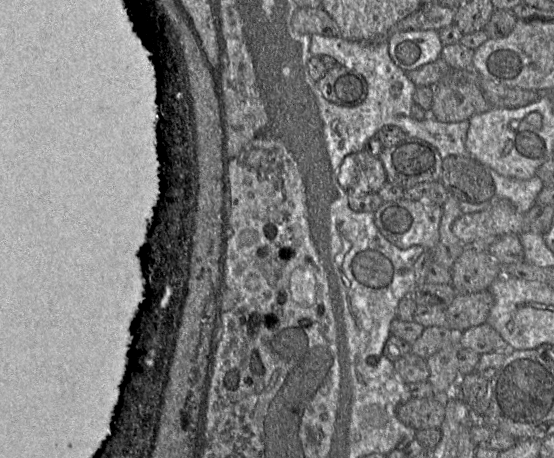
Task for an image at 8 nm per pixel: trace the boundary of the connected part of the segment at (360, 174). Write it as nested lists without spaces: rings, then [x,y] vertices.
[[[365,149],[347,155],[339,171],[340,186],[349,196],[377,193],[386,183],[383,163]]]

